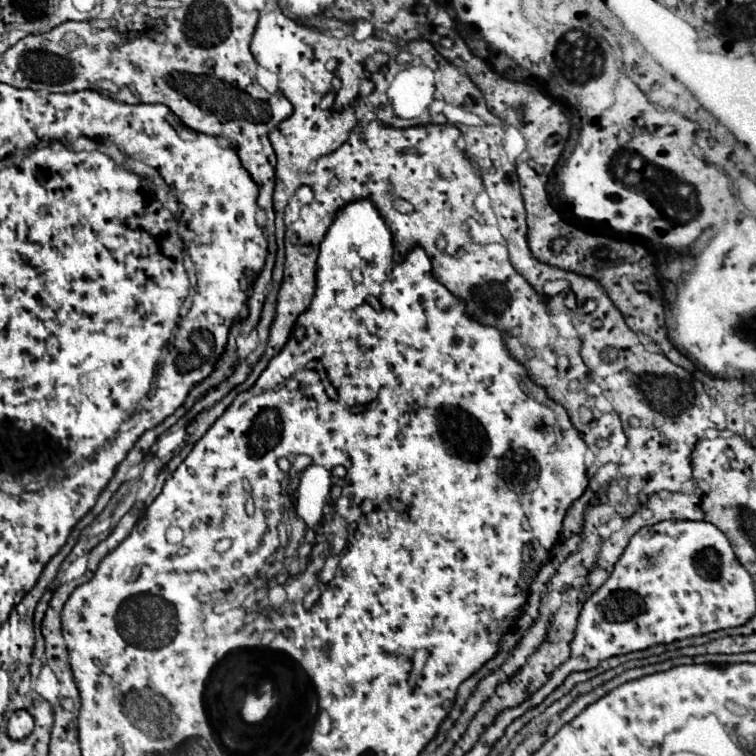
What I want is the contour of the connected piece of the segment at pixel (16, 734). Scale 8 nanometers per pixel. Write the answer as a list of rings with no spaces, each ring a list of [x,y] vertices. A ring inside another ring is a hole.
[[[16,711],[10,721],[8,721],[8,735],[12,739],[24,739],[32,733],[34,729],[34,721],[32,721],[32,715],[28,711]]]

